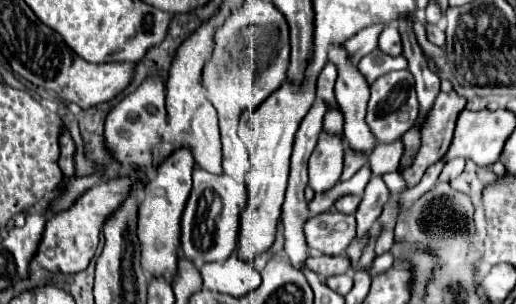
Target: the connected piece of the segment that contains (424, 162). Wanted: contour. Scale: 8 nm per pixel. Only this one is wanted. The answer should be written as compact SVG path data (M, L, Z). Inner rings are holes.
M455 91L439 93L435 99L435 109L431 109L431 117L427 117L427 125L423 125L423 145L415 157L415 165L403 173L409 187L415 187L429 165L443 159L451 145L455 121L459 113L465 109L465 97L459 97Z

